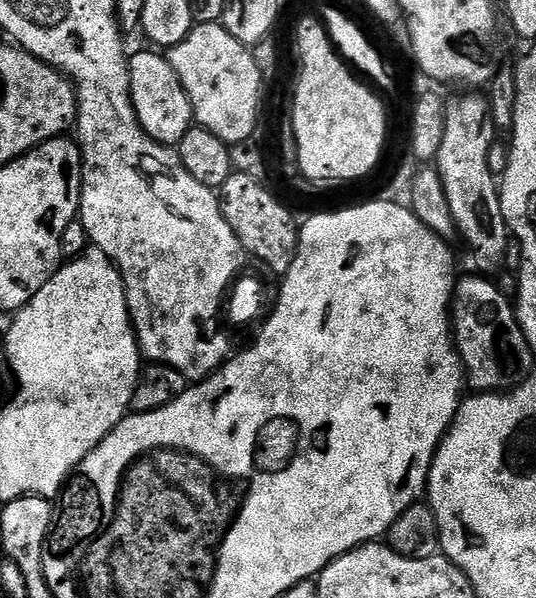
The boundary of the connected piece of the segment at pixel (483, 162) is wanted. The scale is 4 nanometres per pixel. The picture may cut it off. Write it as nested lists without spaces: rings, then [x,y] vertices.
[[[451,96],[446,104],[443,142],[435,157],[457,232],[466,241],[475,270],[484,275],[501,268],[510,240],[503,217],[500,187],[490,169],[490,149],[497,131],[485,96]]]

